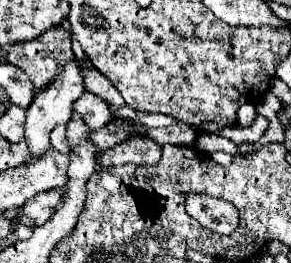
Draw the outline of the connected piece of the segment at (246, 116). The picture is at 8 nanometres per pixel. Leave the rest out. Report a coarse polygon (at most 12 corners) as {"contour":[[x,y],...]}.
{"contour":[[252,103],[241,105],[237,111],[237,125],[249,127],[257,115]]}

